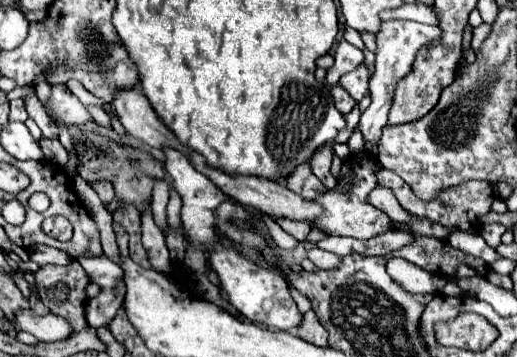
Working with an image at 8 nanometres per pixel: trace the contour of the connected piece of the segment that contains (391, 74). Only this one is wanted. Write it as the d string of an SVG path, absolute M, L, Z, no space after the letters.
M385 21L381 31L377 33L377 71L375 75L369 79L369 93L371 93L371 105L367 107L367 111L361 113L361 121L359 121L359 127L361 127L361 133L363 137L369 141L365 143L365 151L369 153L377 153L377 141L381 137L381 129L387 125L387 115L389 115L389 109L391 109L391 103L393 103L393 93L395 93L395 85L411 71L411 65L415 61L415 55L417 51L431 43L433 39L439 39L443 35L441 27L437 25L425 25L425 23L417 23L417 21Z

